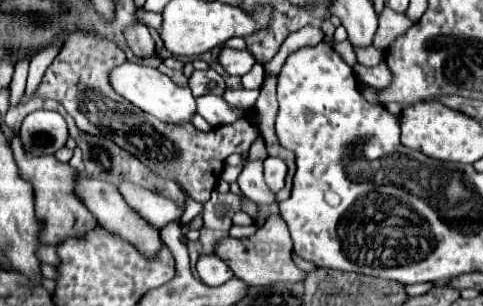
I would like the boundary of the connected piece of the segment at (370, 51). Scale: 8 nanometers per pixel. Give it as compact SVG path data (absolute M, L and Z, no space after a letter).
M373 44L367 46L367 48L353 46L353 50L355 50L355 56L357 56L357 62L361 62L363 66L375 66L383 60L383 50L377 50Z

